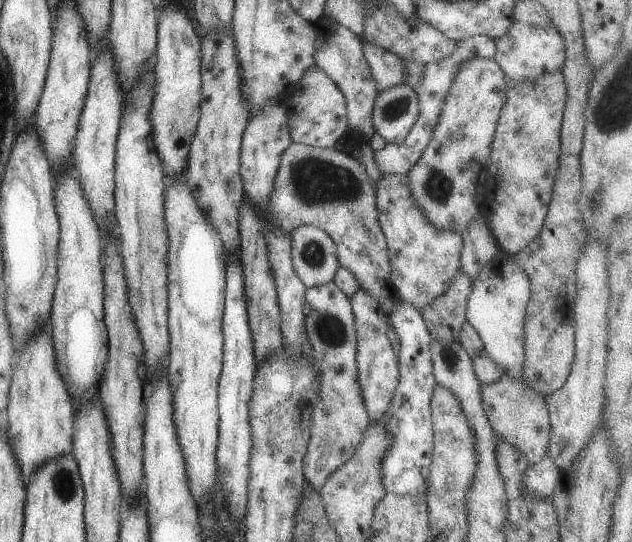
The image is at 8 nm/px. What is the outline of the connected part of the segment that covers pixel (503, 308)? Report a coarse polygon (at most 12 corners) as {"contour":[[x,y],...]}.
{"contour":[[504,250],[471,280],[466,321],[520,381],[530,282]]}

